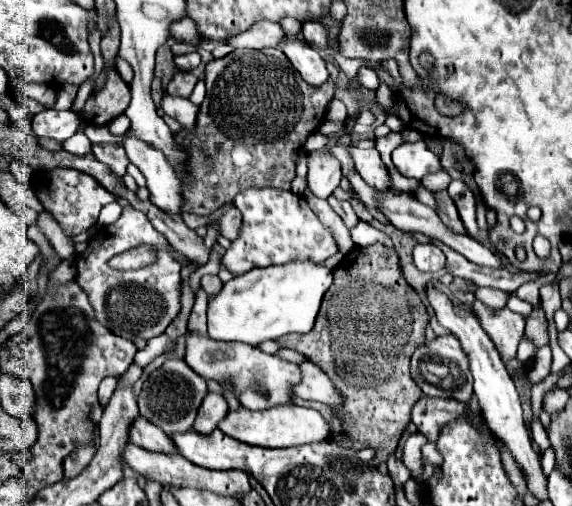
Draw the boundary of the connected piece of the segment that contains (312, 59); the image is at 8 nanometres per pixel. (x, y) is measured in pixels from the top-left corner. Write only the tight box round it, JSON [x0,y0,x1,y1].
[279,36,329,88]

